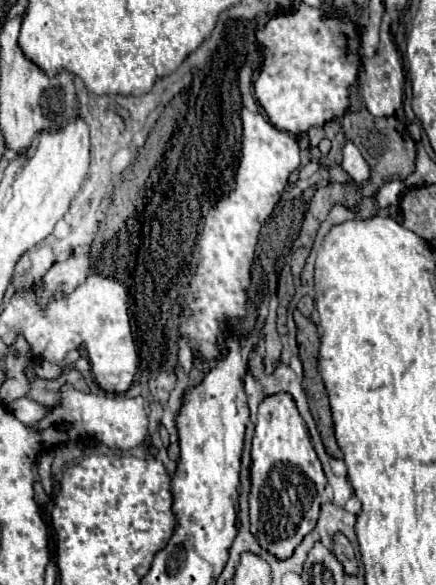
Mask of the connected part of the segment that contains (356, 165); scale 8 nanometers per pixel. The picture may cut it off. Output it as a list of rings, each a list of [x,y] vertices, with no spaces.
[[[347,140],[345,146],[343,146],[343,162],[341,162],[341,166],[343,166],[343,170],[345,170],[357,184],[361,184],[361,182],[365,182],[365,180],[369,178],[369,166],[367,166],[367,162],[363,160],[359,148],[357,148],[351,140]]]

